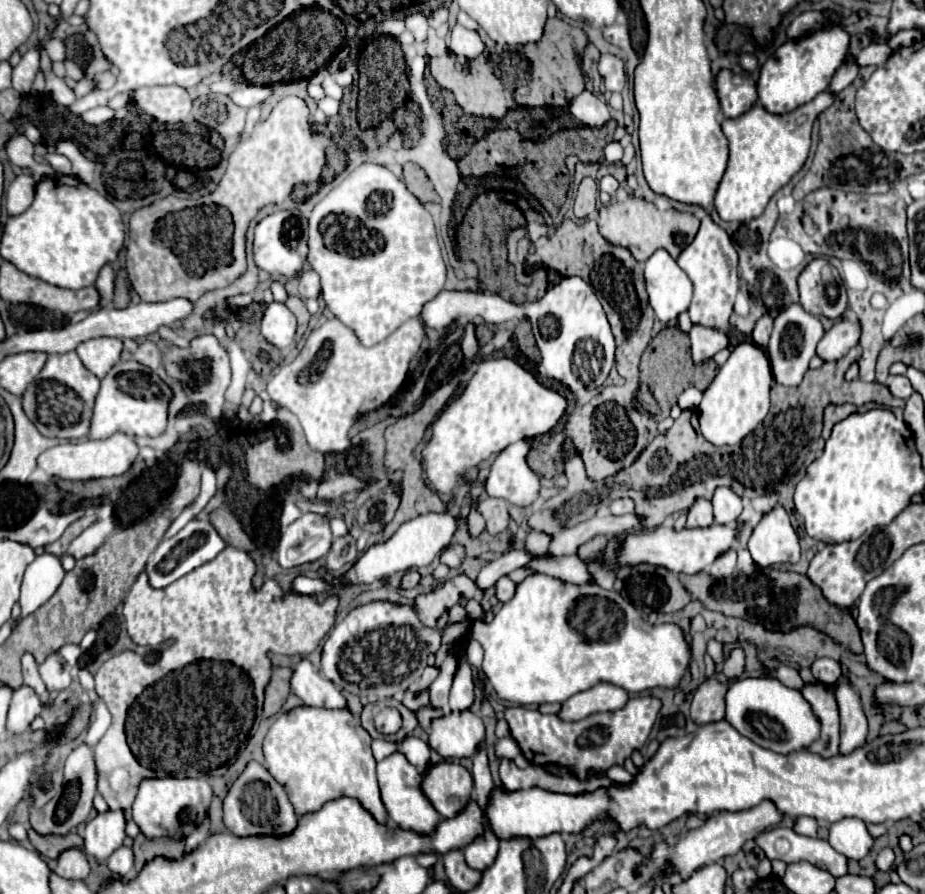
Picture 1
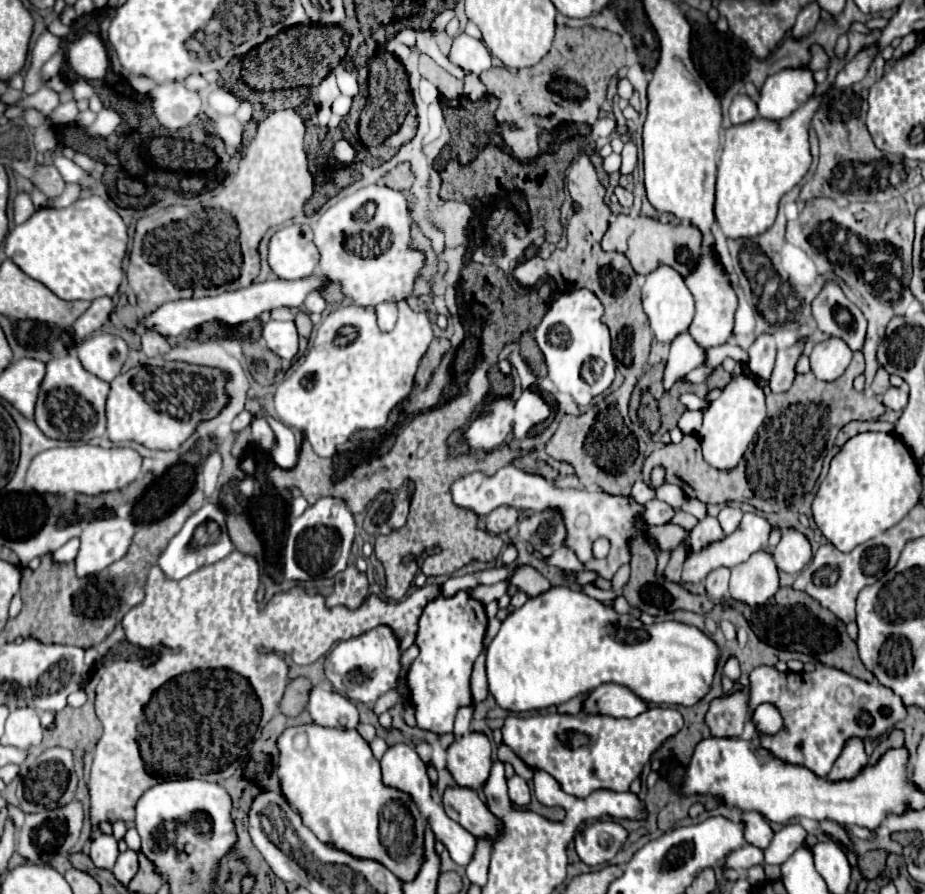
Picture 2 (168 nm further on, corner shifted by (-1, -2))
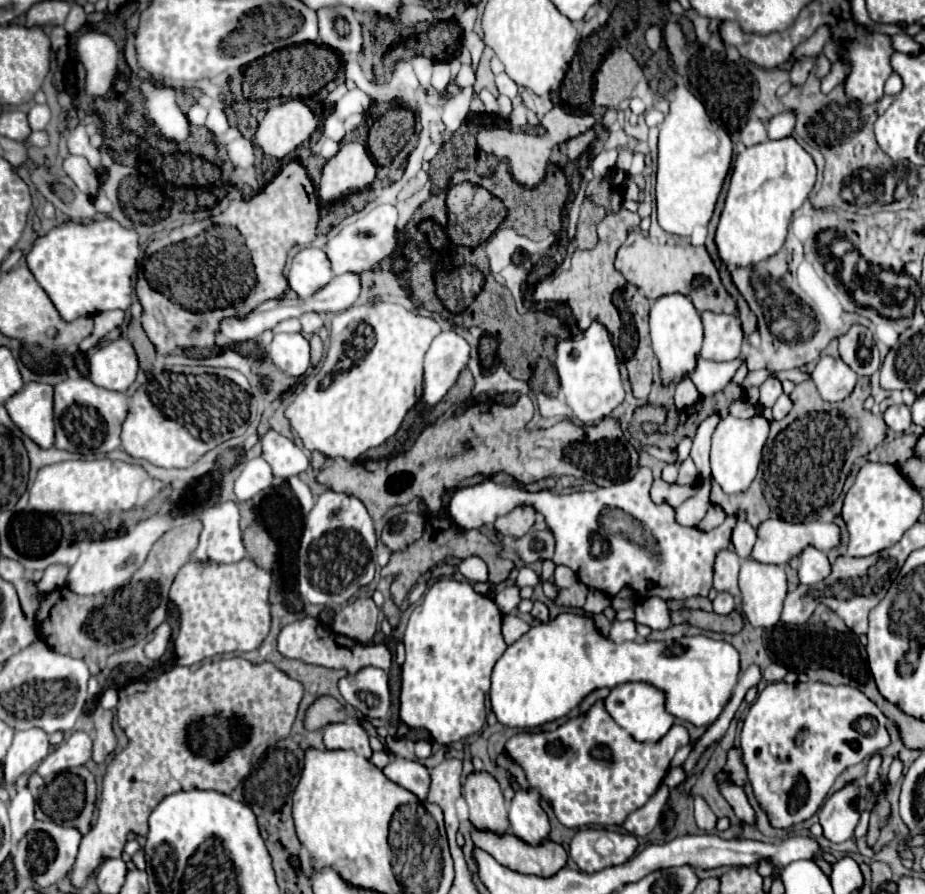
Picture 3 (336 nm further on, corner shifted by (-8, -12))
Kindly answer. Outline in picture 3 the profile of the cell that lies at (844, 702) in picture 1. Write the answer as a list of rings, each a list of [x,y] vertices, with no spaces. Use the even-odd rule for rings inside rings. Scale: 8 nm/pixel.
[[[859,780],[847,782],[841,790],[831,794],[821,812],[819,822],[823,826],[823,836],[835,844],[841,844],[853,836],[853,830],[859,822],[861,812],[861,794],[863,786]]]

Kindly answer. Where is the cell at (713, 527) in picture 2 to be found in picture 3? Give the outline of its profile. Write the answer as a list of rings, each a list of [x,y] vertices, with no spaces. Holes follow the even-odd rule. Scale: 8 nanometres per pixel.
[[[725,548],[717,552],[713,564],[713,588],[717,592],[731,592],[737,598],[737,574],[741,560],[733,552],[733,548]]]

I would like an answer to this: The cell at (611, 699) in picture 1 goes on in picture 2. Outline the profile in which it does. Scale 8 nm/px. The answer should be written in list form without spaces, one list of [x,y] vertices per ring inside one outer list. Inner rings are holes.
[[[608,682],[590,692],[588,700],[584,702],[584,710],[608,714],[612,718],[636,718],[648,710],[648,702],[638,698],[630,688]]]

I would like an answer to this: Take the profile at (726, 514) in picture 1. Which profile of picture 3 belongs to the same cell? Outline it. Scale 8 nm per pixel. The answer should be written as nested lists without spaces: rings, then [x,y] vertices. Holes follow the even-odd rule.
[[[739,520],[733,528],[733,536],[731,536],[731,542],[735,546],[735,552],[739,554],[739,558],[747,558],[753,544],[755,544],[755,530],[749,522],[745,520]]]

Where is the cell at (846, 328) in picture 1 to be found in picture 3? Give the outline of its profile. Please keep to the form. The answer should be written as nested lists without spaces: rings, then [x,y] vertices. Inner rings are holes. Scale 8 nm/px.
[[[821,356],[813,372],[807,372],[805,378],[811,378],[823,400],[829,402],[837,402],[849,396],[857,382],[857,374],[841,358],[833,356]]]

